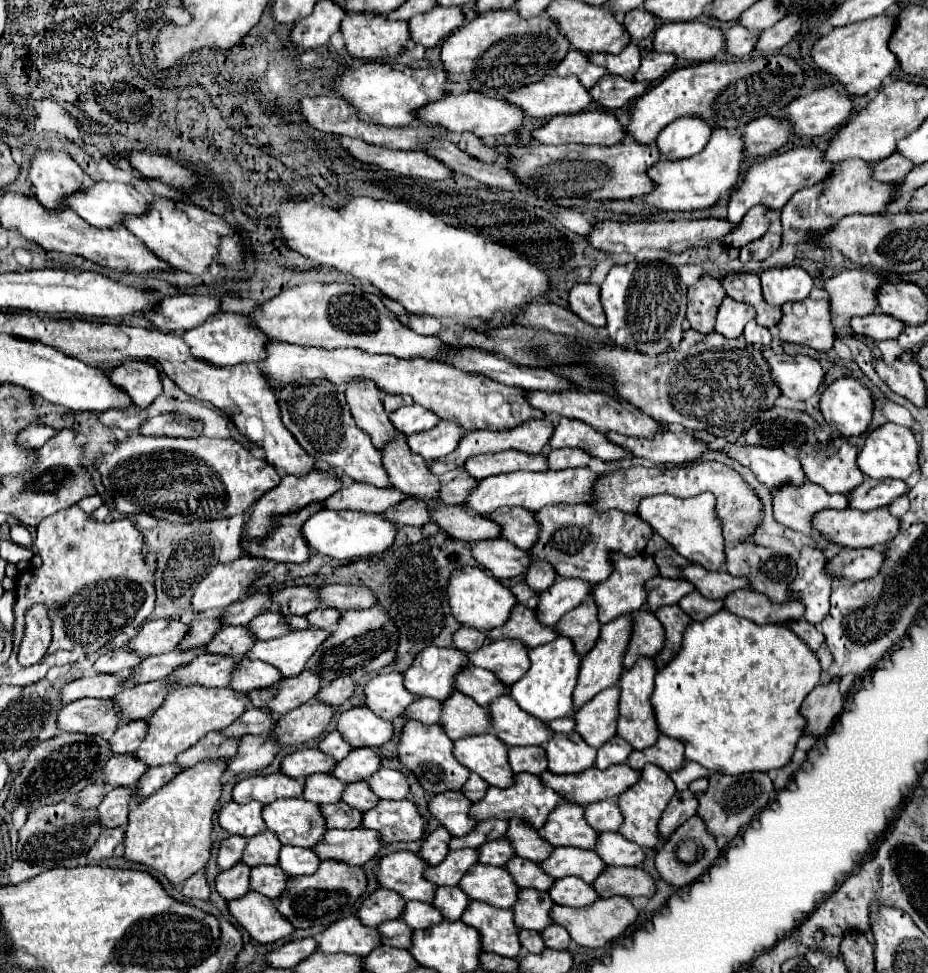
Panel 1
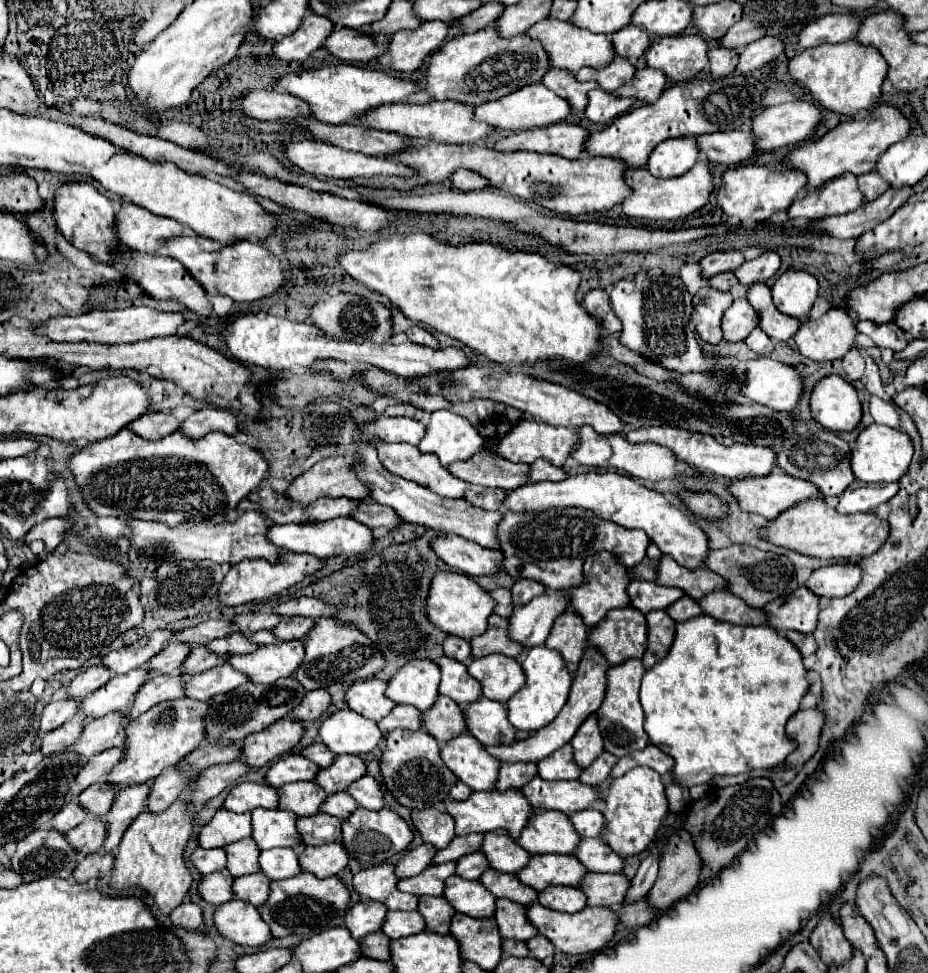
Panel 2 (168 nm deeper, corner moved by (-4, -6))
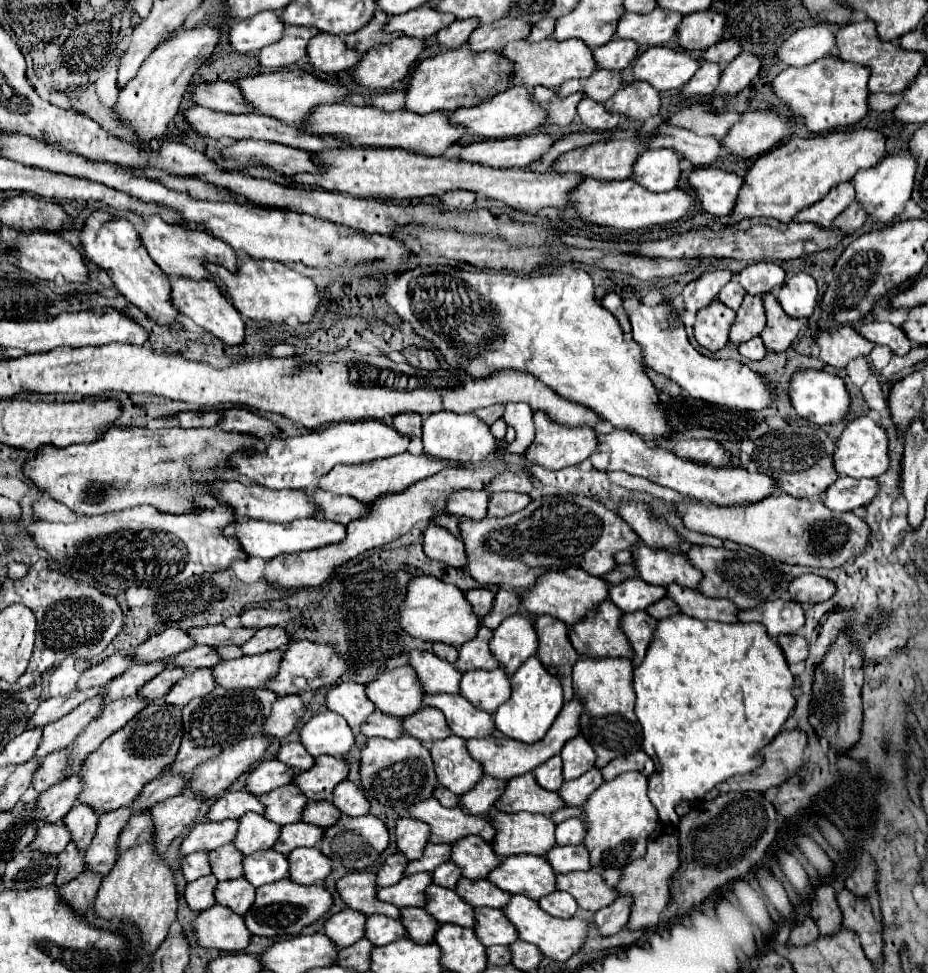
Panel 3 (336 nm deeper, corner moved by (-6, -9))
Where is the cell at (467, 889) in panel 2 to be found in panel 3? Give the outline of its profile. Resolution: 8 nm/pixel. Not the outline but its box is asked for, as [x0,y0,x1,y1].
[426,885,474,927]

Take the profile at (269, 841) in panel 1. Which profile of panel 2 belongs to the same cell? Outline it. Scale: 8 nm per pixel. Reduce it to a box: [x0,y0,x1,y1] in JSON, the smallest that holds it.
[224,838,260,876]

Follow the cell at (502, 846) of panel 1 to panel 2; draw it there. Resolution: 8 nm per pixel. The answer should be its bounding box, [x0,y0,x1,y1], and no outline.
[454,852,488,880]

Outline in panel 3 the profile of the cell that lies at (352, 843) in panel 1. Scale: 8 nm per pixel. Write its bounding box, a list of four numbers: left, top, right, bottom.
[288,847,332,885]

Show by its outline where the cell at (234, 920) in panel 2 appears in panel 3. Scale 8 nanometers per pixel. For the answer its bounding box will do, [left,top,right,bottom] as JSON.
[194,903,252,951]

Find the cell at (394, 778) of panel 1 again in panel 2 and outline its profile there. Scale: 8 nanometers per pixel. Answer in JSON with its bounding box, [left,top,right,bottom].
[346,776,384,810]

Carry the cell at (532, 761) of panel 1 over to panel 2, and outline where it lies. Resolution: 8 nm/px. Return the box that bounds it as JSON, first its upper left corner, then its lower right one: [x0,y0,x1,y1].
[494,762,536,790]

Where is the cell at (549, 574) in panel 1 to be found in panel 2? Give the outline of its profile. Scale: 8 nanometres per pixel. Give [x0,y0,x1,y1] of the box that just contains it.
[512,580,544,604]

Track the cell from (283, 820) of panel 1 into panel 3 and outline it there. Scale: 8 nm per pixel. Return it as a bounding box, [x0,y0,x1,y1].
[234,813,282,855]

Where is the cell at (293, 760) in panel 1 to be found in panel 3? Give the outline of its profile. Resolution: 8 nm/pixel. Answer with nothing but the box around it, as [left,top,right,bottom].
[248,759,296,795]

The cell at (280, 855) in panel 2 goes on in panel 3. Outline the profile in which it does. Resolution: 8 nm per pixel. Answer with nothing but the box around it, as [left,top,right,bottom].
[244,849,290,885]

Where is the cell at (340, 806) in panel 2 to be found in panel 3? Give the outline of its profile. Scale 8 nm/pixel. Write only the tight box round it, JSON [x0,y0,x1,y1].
[302,801,340,829]

